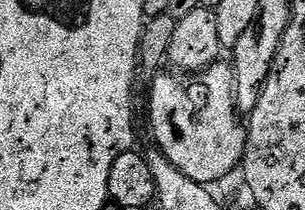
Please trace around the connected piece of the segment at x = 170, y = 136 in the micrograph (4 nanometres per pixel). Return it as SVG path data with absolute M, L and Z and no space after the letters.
M219 59L192 79L182 79L173 71L165 72L154 76L158 77L149 93L149 125L157 140L156 148L183 175L200 185L212 186L213 181L223 180L245 159L247 129L242 114L237 112L235 71L228 60Z

